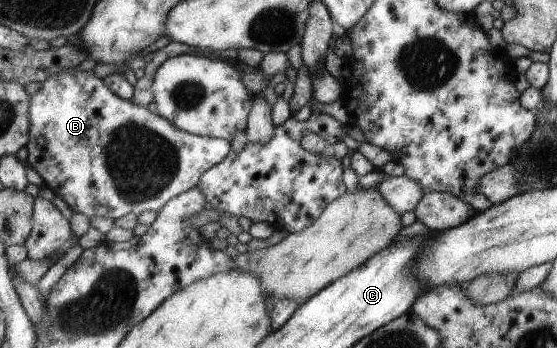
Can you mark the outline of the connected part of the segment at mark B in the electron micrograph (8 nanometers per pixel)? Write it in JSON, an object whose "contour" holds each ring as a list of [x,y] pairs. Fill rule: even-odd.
{"contour":[[[76,68],[58,72],[46,79],[42,83],[40,91],[34,93],[31,97],[31,102],[29,103],[29,142],[25,147],[28,150],[26,163],[29,163],[41,175],[44,186],[50,188],[51,193],[54,193],[54,195],[60,196],[73,212],[80,212],[90,219],[96,215],[111,217],[114,220],[129,213],[135,213],[139,216],[150,210],[158,212],[170,199],[198,185],[202,174],[212,166],[219,164],[232,149],[227,139],[209,138],[208,136],[199,136],[182,131],[181,128],[177,128],[165,117],[154,114],[145,107],[134,105],[130,100],[126,101],[118,97],[113,91],[110,91],[109,86],[103,82],[102,78],[99,79],[96,75],[93,75],[93,71],[76,71]]]}

